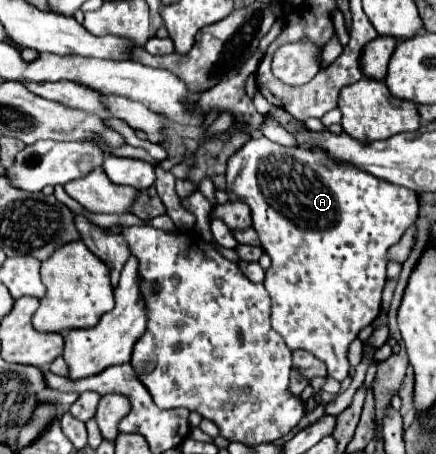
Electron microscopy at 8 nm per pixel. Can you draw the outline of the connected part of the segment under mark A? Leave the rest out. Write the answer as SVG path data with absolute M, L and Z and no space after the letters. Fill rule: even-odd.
M266 136L250 138L236 154L232 154L228 158L226 182L228 182L228 186L226 186L228 200L230 202L238 202L240 200L240 202L250 206L252 226L258 232L262 250L272 260L270 268L266 270L266 278L264 278L264 288L268 290L268 294L272 298L272 328L284 338L284 342L288 344L290 350L302 348L302 350L312 352L316 358L320 358L328 366L328 376L338 380L338 382L342 382L348 376L348 370L350 370L350 362L348 362L348 346L350 346L350 342L358 336L358 332L364 326L372 324L378 318L378 314L380 314L380 296L382 296L382 288L384 288L384 282L386 282L386 264L388 264L386 250L404 236L404 232L410 228L410 224L416 222L416 216L418 216L418 196L416 196L416 192L410 192L410 188L388 184L386 180L370 176L368 172L358 170L358 168L354 168L348 162L338 162L338 160L330 158L328 152L324 152L318 146L286 148L286 146L280 146L280 144L272 142L272 140L268 140Z

